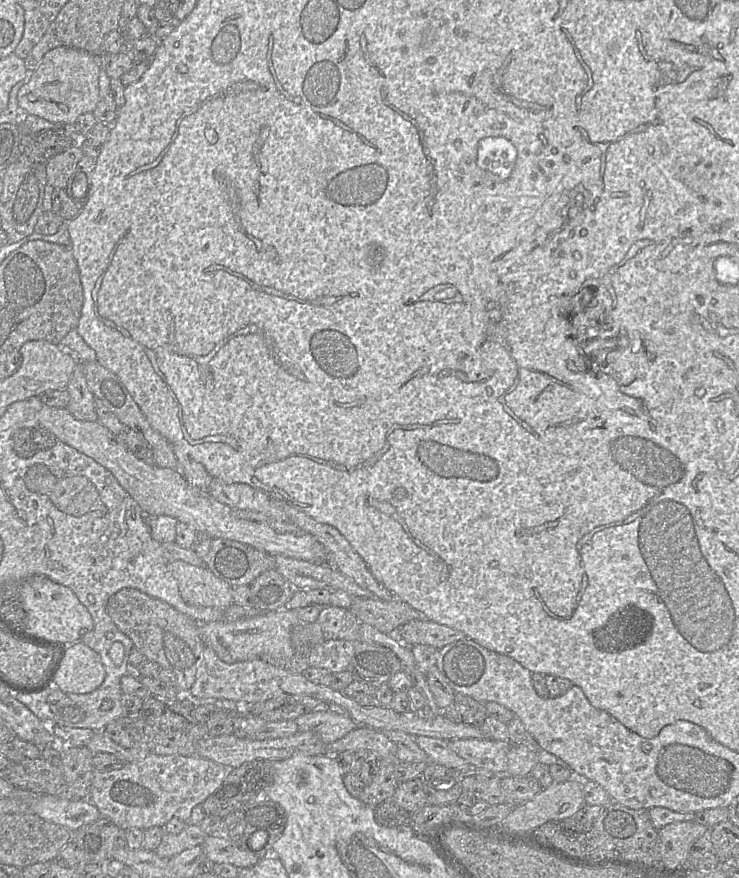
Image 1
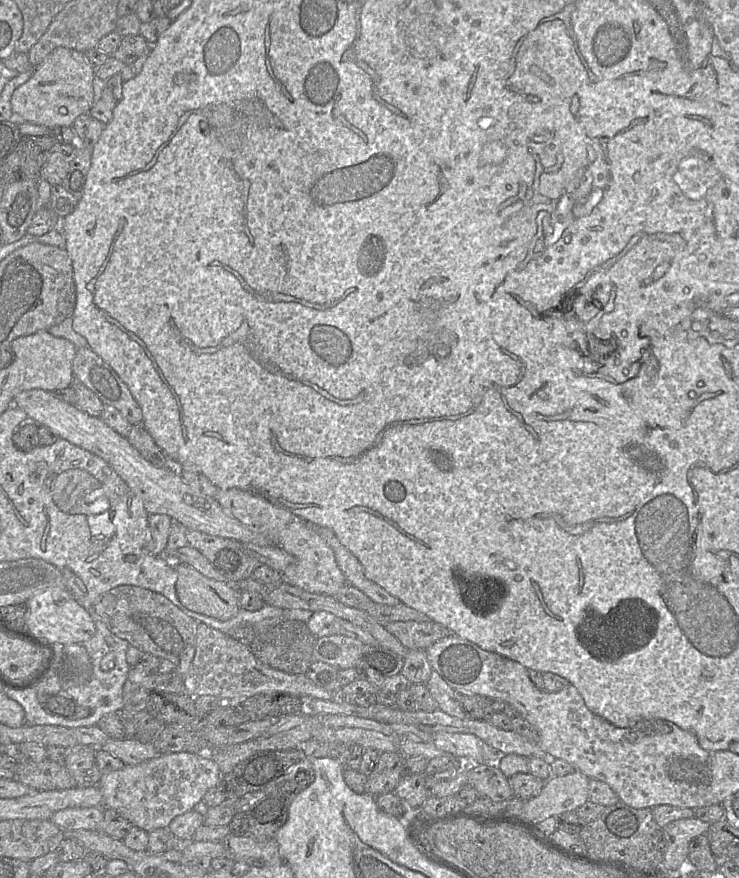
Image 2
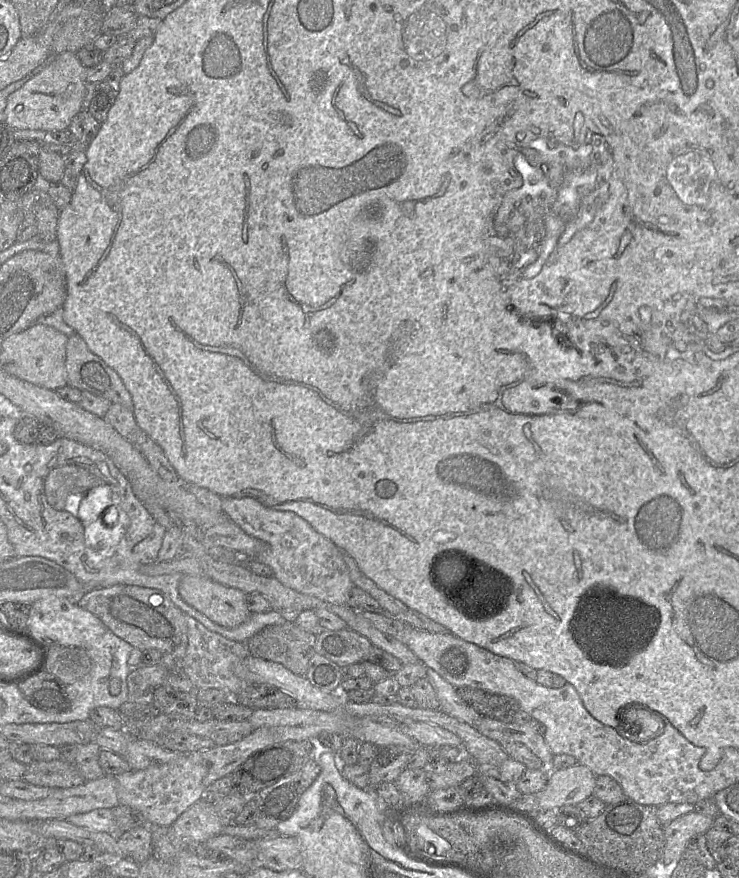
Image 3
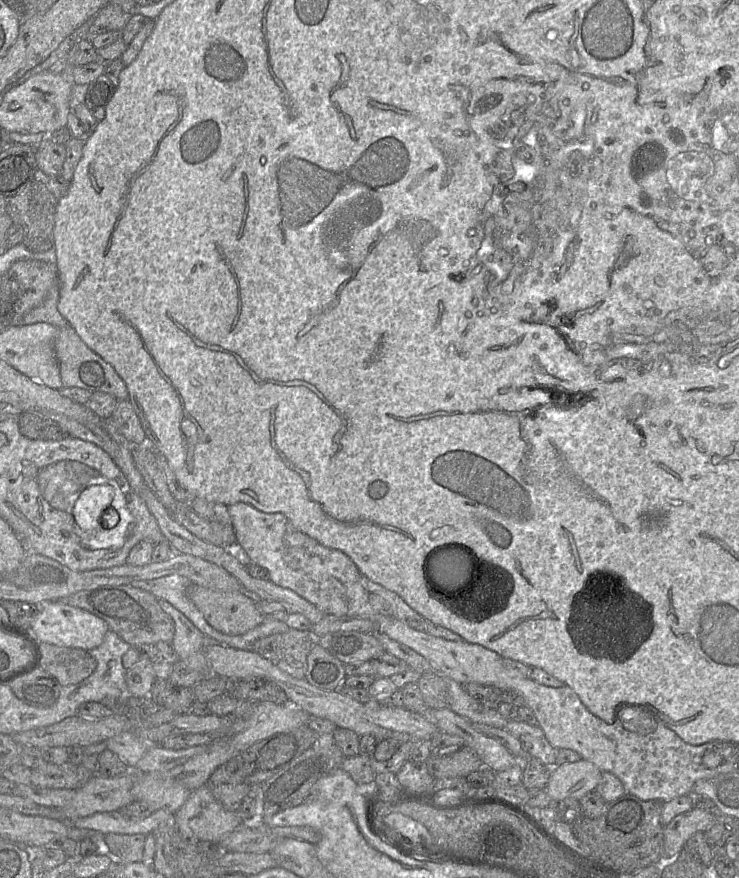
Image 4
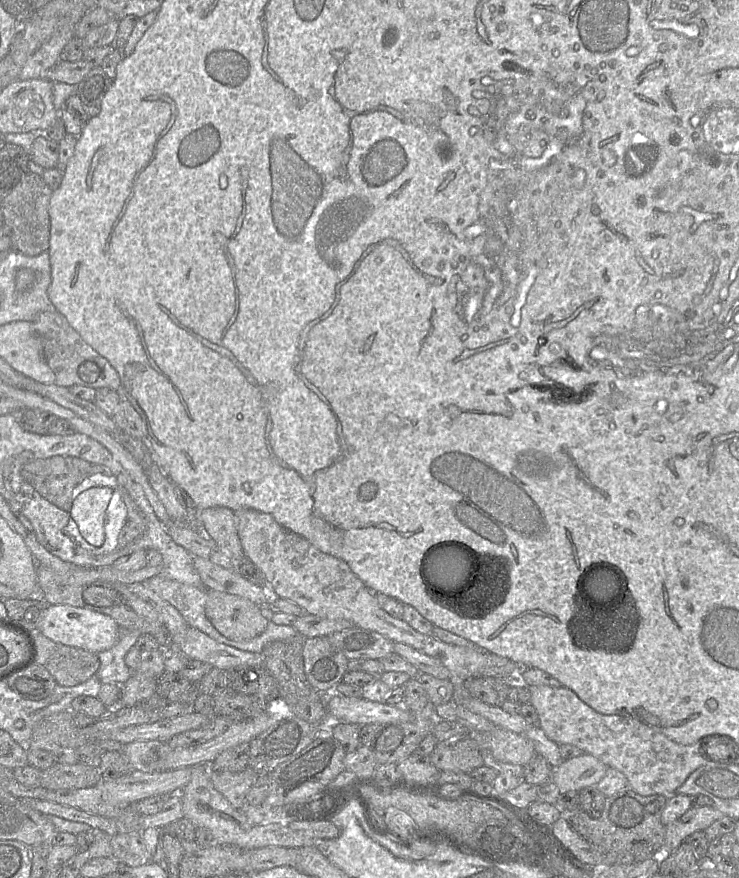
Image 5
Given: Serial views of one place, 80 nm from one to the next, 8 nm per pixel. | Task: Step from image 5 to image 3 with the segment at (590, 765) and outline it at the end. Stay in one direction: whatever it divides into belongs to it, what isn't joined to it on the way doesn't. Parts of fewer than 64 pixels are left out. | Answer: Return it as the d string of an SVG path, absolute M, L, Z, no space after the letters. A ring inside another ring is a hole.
M577 763L549 772L547 784L538 794L540 811L557 810L564 805L577 805L593 794L596 774Z

